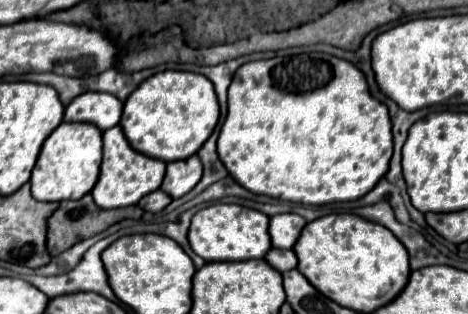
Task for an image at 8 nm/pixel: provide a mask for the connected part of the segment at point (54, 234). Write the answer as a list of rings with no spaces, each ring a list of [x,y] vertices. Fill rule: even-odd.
[[[89,193],[77,201],[61,201],[57,211],[47,219],[47,251],[51,257],[55,257],[55,255],[63,253],[65,249],[73,247],[77,241],[93,237],[93,235],[105,231],[109,225],[113,225],[125,217],[137,217],[139,219],[141,215],[143,215],[143,209],[139,209],[137,205],[127,207],[127,209],[113,209],[113,211],[111,209],[99,209]]]

